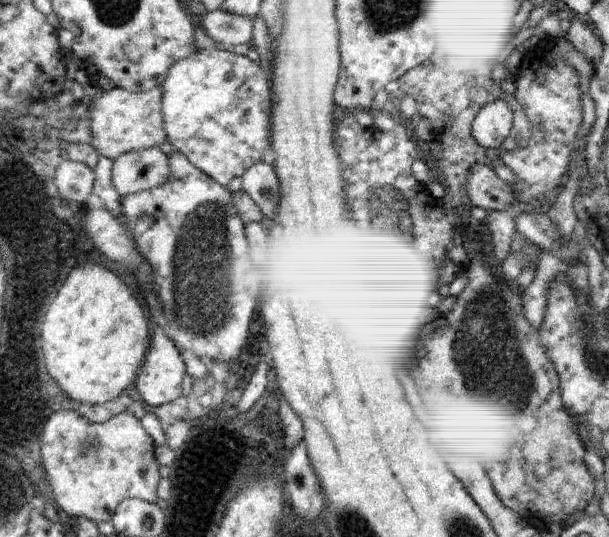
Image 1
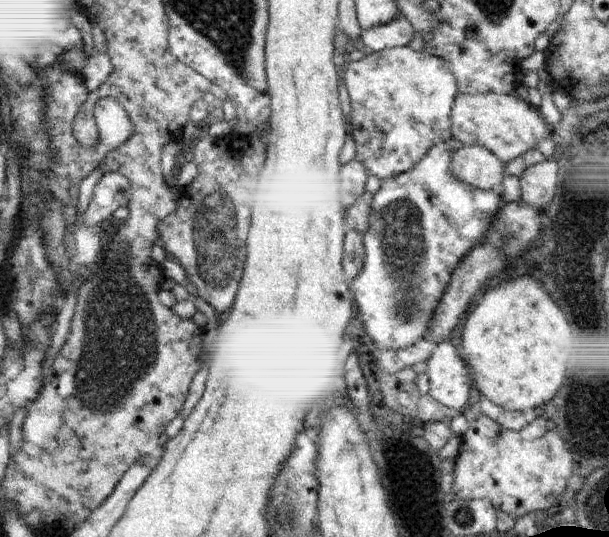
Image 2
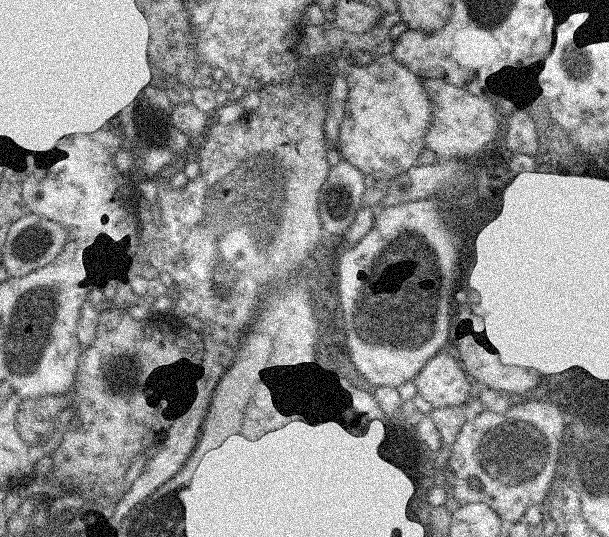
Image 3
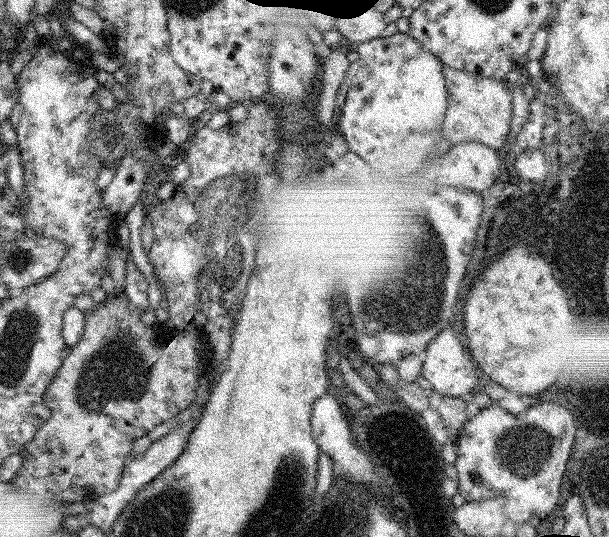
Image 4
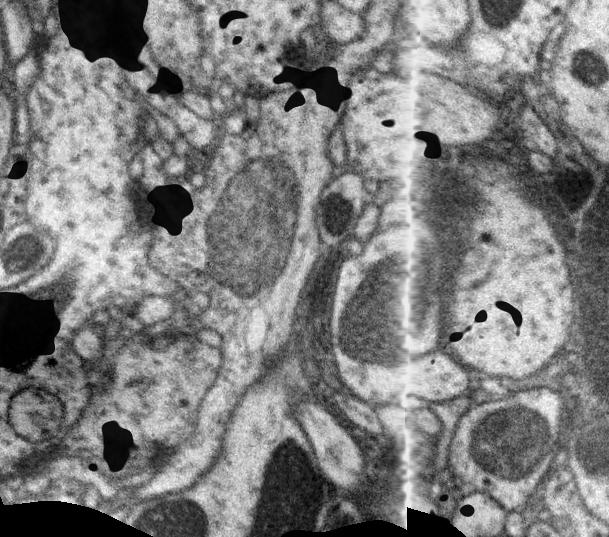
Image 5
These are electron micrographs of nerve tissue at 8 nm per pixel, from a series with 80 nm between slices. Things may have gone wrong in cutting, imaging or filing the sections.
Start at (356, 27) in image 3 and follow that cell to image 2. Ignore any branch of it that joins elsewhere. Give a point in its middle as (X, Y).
(395, 35)

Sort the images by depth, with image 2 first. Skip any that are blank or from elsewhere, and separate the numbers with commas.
2, 1, 4, 3, 5

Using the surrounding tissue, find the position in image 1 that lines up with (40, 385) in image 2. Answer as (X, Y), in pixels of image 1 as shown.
(568, 385)

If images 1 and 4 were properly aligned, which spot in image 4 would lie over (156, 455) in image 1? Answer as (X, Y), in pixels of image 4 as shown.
(461, 449)

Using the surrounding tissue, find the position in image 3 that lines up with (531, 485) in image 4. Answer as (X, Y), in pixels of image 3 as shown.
(523, 484)

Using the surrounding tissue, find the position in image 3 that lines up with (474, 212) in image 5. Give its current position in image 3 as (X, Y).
(461, 217)

